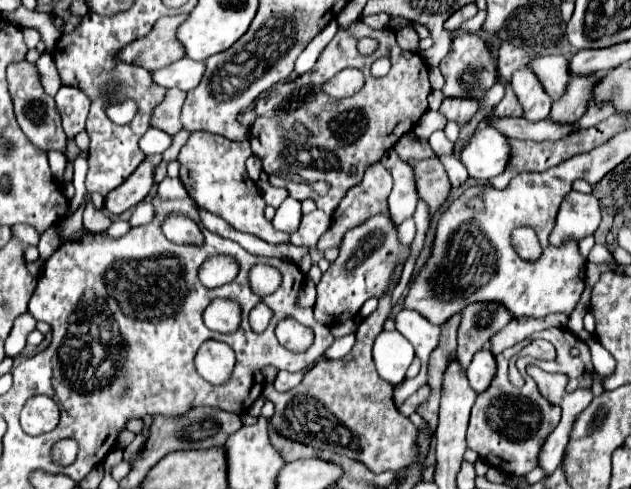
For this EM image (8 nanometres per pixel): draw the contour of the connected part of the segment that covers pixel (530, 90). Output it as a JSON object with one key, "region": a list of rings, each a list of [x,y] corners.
{"region":[[[521,68],[513,72],[511,86],[517,94],[517,100],[523,108],[523,118],[529,122],[537,122],[549,116],[551,110],[551,98],[547,92],[541,88],[541,82],[531,76],[529,68]]]}

